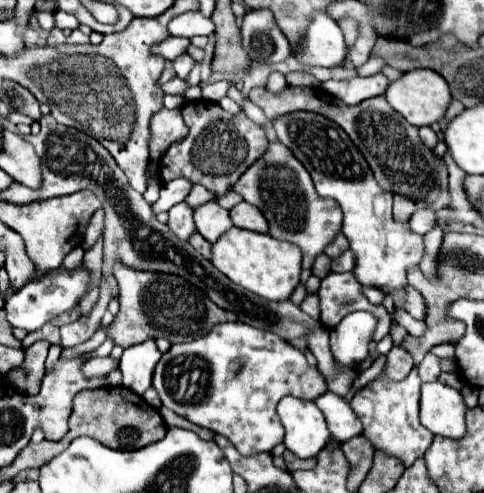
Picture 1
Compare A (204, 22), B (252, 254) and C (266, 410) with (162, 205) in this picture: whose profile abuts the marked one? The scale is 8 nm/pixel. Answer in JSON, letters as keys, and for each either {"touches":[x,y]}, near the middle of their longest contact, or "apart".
{"A":"apart","B":"apart","C":"apart"}

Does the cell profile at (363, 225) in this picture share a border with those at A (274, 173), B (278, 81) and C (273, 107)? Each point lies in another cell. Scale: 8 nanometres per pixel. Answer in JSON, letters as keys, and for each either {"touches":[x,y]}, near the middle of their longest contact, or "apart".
{"A":{"touches":[313,182]},"B":"apart","C":{"touches":[358,150]}}

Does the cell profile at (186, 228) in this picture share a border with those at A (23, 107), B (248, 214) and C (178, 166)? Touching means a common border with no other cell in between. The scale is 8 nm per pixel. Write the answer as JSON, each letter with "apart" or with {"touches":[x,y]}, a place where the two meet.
{"A":"apart","B":"apart","C":"apart"}

